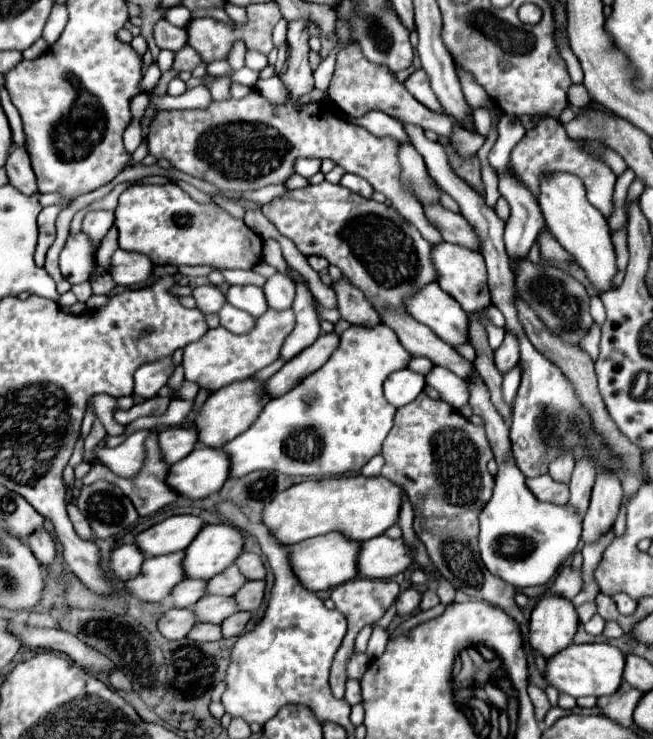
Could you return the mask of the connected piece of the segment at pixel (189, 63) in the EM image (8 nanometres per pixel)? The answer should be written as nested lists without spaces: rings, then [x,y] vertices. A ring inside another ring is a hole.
[[[185,46],[183,50],[175,52],[175,62],[173,62],[173,68],[175,70],[187,70],[187,72],[193,72],[201,62],[201,56],[191,48],[191,46]]]

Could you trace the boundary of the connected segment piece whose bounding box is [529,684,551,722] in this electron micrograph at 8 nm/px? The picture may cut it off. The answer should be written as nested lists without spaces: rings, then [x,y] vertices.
[[[529,684],[529,698],[531,698],[533,706],[535,706],[535,720],[537,720],[537,722],[543,722],[545,714],[547,714],[547,712],[549,712],[549,708],[551,708],[551,704],[549,704],[549,700],[547,700],[545,692],[543,692],[543,690],[539,690],[537,686]]]

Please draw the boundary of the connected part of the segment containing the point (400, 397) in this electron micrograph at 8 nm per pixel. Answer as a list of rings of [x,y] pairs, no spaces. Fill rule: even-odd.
[[[397,370],[385,380],[385,398],[395,408],[413,402],[425,388],[425,378],[411,370]]]

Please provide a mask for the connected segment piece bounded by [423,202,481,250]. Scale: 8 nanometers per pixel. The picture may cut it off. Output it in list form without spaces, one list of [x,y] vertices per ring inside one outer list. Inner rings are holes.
[[[437,202],[423,204],[423,208],[425,208],[427,220],[441,232],[441,238],[445,242],[459,244],[459,246],[465,246],[469,250],[479,250],[481,248],[477,234],[473,232],[473,228],[459,214],[443,208]]]

